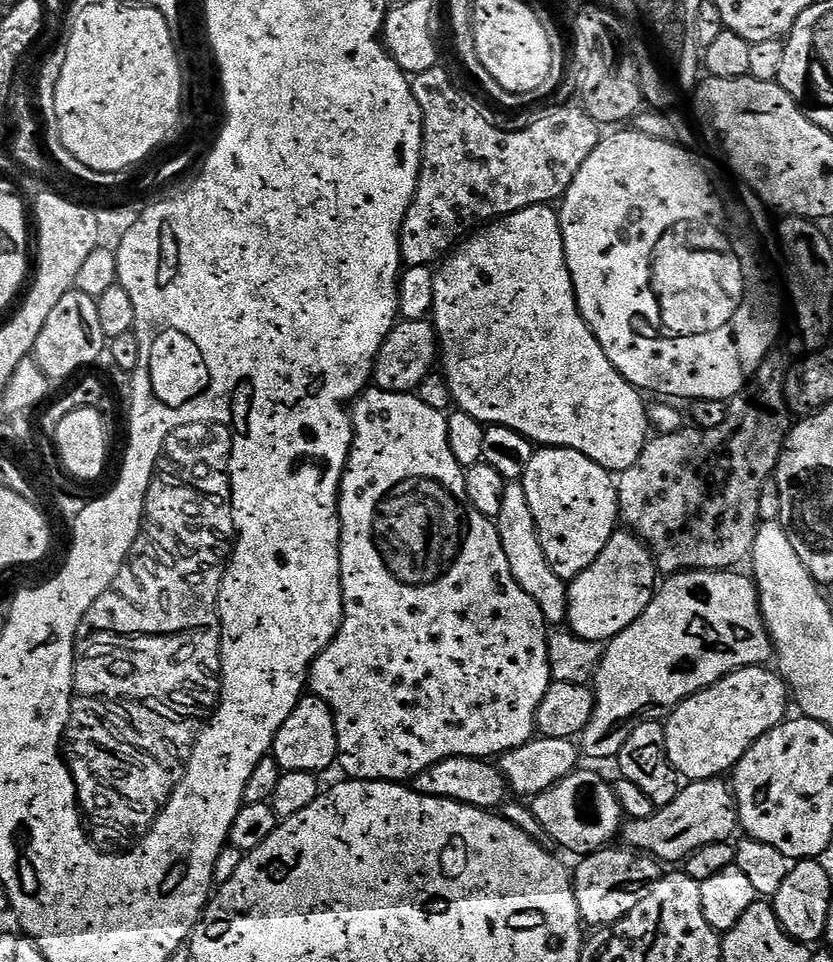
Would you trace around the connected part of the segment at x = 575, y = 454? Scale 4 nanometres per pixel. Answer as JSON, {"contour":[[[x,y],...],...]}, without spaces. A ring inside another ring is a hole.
{"contour":[[[540,446],[532,453],[532,464],[526,466],[522,483],[526,490],[526,502],[532,504],[534,526],[540,529],[542,550],[548,554],[550,566],[562,578],[582,574],[582,570],[590,567],[598,554],[602,554],[604,544],[610,542],[620,520],[620,493],[613,473],[606,472],[578,450]]]}

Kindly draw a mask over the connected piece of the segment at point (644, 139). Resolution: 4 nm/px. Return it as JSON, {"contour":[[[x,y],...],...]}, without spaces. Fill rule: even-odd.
{"contour":[[[616,130],[613,136],[605,135],[598,142],[598,146],[594,146],[594,154],[590,154],[590,158],[586,158],[586,162],[582,162],[582,170],[578,170],[578,174],[574,174],[574,182],[570,182],[570,186],[566,190],[566,194],[559,201],[558,215],[560,217],[560,229],[562,230],[562,238],[564,239],[564,253],[566,254],[566,262],[568,269],[572,275],[572,285],[576,291],[576,304],[580,307],[580,313],[588,328],[598,338],[598,342],[602,346],[602,350],[606,354],[606,358],[610,358],[610,362],[618,370],[618,374],[622,374],[622,378],[627,380],[629,384],[633,384],[641,393],[649,394],[653,392],[656,398],[671,398],[673,401],[681,402],[680,400],[688,400],[687,402],[695,402],[698,400],[722,400],[725,402],[731,401],[733,396],[744,389],[744,385],[759,368],[760,364],[773,351],[772,348],[776,344],[776,335],[780,332],[780,304],[772,297],[772,292],[768,289],[768,284],[764,281],[764,268],[760,265],[760,256],[756,252],[752,252],[752,240],[756,240],[760,236],[760,224],[756,220],[744,220],[736,228],[736,216],[732,213],[732,204],[712,185],[712,176],[695,160],[693,154],[687,148],[679,148],[673,144],[666,142],[658,142],[658,138],[650,138],[646,134],[635,130]]]}

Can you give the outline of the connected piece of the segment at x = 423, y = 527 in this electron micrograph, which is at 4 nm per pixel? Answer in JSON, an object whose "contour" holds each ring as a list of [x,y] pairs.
{"contour":[[[375,386],[369,387],[356,397],[350,408],[350,415],[352,417],[352,451],[348,454],[348,464],[344,468],[344,476],[340,480],[340,589],[344,595],[344,620],[340,624],[338,634],[330,642],[330,646],[326,646],[326,650],[322,650],[322,654],[312,663],[310,673],[311,691],[324,699],[336,717],[338,768],[345,772],[343,774],[345,777],[354,780],[408,782],[411,781],[412,777],[422,774],[422,770],[426,770],[451,756],[469,756],[479,760],[499,758],[504,752],[509,752],[526,742],[530,742],[537,735],[536,715],[538,714],[538,706],[542,702],[542,698],[546,698],[546,690],[554,682],[548,661],[550,626],[545,622],[542,610],[538,610],[538,602],[534,602],[534,598],[530,598],[530,594],[526,594],[526,590],[522,590],[522,586],[518,586],[518,582],[510,570],[510,562],[506,562],[506,550],[502,550],[502,542],[495,523],[489,517],[478,514],[478,510],[474,510],[474,506],[470,506],[470,502],[466,498],[465,469],[461,468],[454,458],[454,450],[450,450],[447,415],[438,410],[430,410],[430,406],[426,406],[426,402],[419,400],[415,394],[383,392],[381,388]]]}

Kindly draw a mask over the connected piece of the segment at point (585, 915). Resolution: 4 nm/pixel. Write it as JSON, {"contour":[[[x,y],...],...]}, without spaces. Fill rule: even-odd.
{"contour":[[[609,846],[583,857],[574,868],[572,889],[578,902],[581,921],[589,929],[599,930],[626,918],[654,886],[658,886],[662,875],[661,861],[647,852],[638,852],[627,846]]]}

